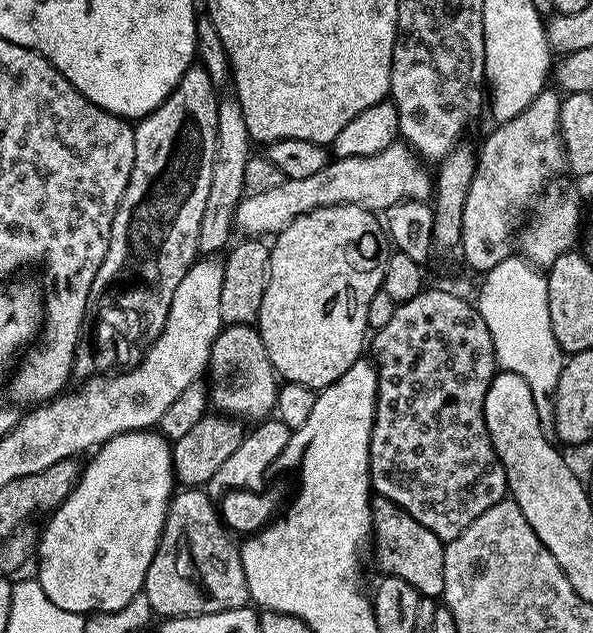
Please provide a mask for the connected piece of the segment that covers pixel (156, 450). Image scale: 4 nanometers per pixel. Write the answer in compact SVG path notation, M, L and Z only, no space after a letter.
M136 429L121 433L99 445L90 459L68 499L49 514L50 522L42 538L36 541L36 580L44 587L44 595L56 607L83 615L120 611L143 592L152 555L156 555L162 537L166 512L170 510L170 498L176 489L172 445L161 432Z

